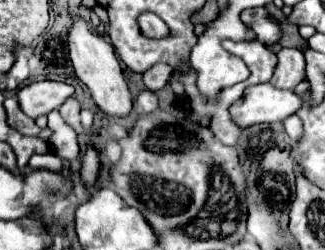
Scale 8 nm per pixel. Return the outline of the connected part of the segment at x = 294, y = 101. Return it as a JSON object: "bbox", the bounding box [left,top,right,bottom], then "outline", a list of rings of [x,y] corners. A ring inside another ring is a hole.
{"bbox":[231,84,303,126],"outline":[[[273,84],[249,86],[237,104],[231,106],[233,120],[241,126],[283,122],[303,106],[303,98],[293,90],[281,90]]]}

